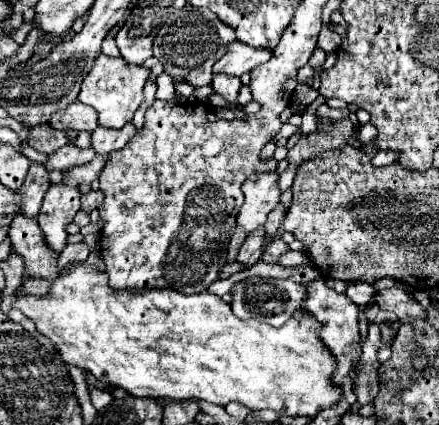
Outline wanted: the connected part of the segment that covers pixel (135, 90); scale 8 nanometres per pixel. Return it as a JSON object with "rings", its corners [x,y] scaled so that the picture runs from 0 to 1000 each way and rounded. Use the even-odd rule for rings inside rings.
{"rings":[[[228,127],[219,136],[214,160],[205,165],[205,174],[191,184],[178,235],[196,249],[210,249],[223,268],[223,292],[237,301],[278,301],[282,292],[292,292],[305,273],[305,264],[323,249],[328,240],[328,198],[342,179],[342,165],[328,155],[301,155],[301,151],[282,151],[282,136],[246,136],[237,127]]]}

